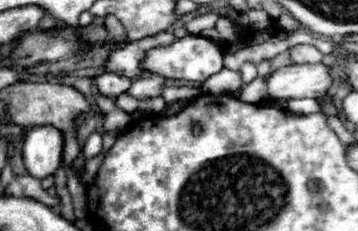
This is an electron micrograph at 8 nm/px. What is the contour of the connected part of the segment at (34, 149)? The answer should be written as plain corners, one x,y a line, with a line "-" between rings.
33,126
23,136
23,164
35,178
45,178
59,168
63,136
53,126

